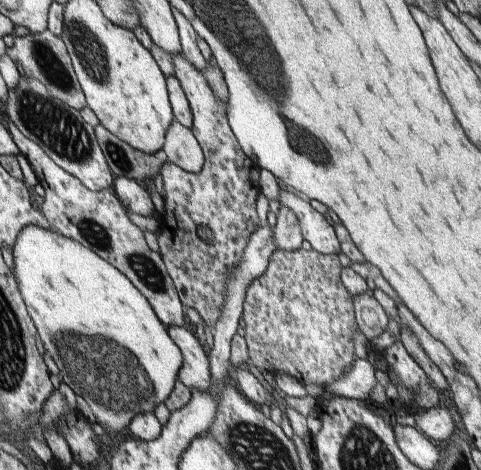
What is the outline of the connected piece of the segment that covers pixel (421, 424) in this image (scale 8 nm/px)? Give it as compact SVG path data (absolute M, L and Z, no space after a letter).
M430 407L415 416L415 428L432 440L448 440L458 432L449 408Z

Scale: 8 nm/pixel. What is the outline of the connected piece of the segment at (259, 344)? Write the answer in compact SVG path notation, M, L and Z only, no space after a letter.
M301 247L294 251L277 250L272 254L270 263L264 274L256 279L247 289L246 297L243 303L243 318L244 318L244 338L249 351L249 361L260 372L267 371L268 373L286 374L295 378L301 385L316 385L326 388L327 385L339 380L343 373L351 370L351 367L359 358L355 352L355 331L357 323L355 320L355 307L353 297L347 290L341 280L343 267L337 255L322 255L314 250L303 250Z

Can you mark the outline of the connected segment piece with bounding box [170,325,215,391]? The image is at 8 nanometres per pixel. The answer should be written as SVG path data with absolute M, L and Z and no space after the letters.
M184 325L170 328L170 336L183 354L183 367L179 371L180 381L185 386L200 391L215 389L211 380L211 364L208 364L208 358L196 336L186 330Z

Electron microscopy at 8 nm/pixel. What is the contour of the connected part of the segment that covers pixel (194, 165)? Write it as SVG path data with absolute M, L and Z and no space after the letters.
M179 121L171 125L163 152L166 154L167 161L188 173L201 172L206 163L198 138L190 128L185 128Z

